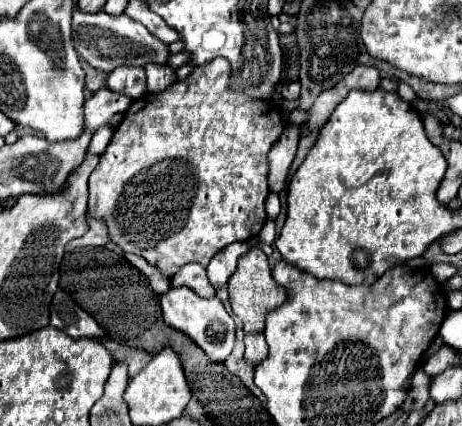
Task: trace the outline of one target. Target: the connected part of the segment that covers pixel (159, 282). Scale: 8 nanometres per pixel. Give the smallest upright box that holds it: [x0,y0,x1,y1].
[127,253,171,295]

